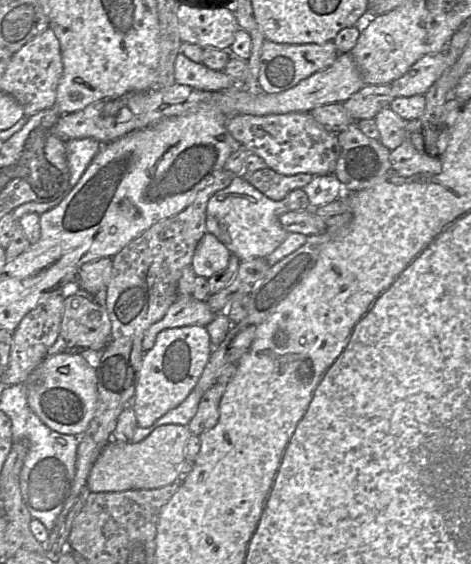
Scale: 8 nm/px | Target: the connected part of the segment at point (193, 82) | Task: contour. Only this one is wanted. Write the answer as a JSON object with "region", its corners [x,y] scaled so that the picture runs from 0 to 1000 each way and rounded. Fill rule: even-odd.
{"region":[[[384,92],[372,105],[369,138],[374,149],[431,161],[467,161],[507,149],[473,126],[450,124],[429,112],[414,112]]]}

